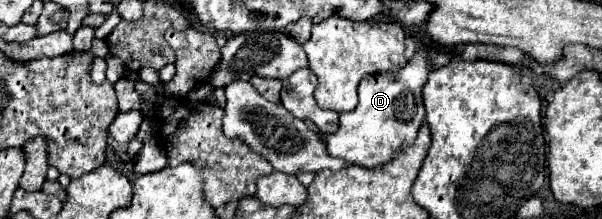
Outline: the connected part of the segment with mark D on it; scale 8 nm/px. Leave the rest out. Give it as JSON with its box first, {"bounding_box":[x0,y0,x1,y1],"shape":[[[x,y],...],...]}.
{"bounding_box":[320,52,428,168],"shape":[[[418,52],[402,72],[380,72],[364,78],[358,88],[360,102],[352,112],[340,114],[338,132],[320,134],[328,154],[364,168],[380,168],[394,160],[400,150],[408,148],[416,140],[418,126],[422,126],[426,118],[422,88],[428,78],[428,68],[426,52]]]}

